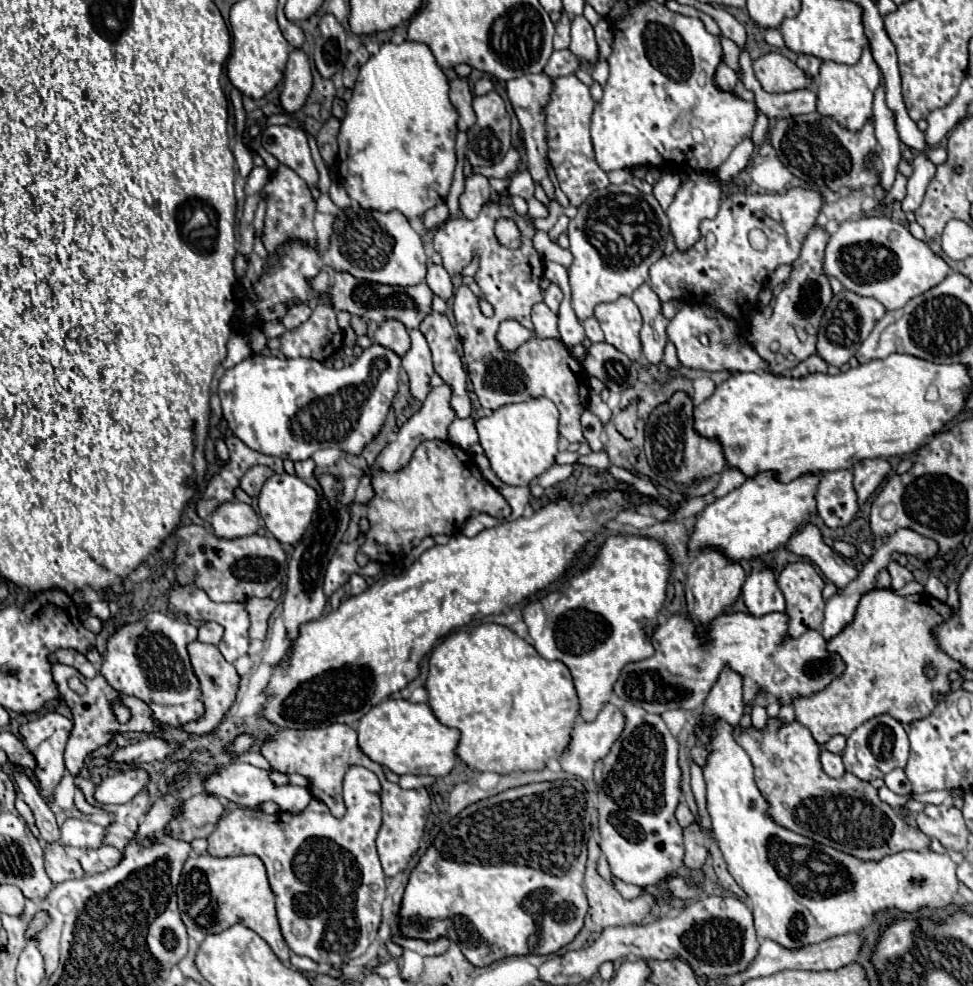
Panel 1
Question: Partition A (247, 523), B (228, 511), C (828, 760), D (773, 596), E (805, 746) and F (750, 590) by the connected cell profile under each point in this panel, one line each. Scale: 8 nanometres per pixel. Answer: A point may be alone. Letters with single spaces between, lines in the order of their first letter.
A B
C
D F
E

